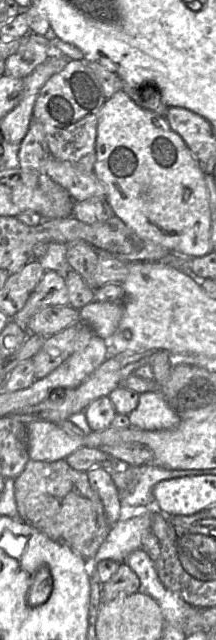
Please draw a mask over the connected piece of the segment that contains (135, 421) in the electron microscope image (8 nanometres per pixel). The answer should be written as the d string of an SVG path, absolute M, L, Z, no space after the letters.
M154 391L139 395L138 405L128 418L130 427L148 431L174 429L181 420L164 396Z

